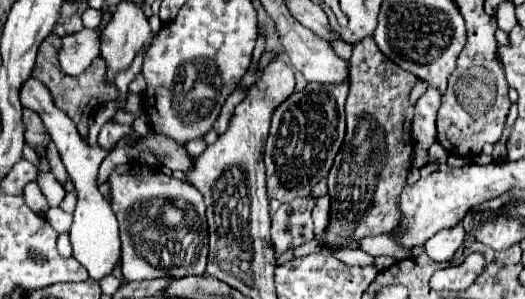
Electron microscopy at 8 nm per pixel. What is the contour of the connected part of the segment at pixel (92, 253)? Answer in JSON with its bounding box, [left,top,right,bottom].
[20,78,120,280]

